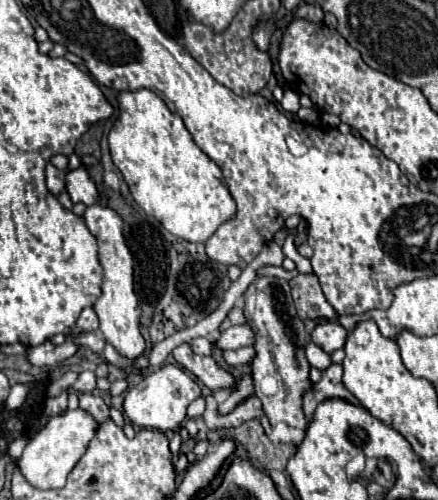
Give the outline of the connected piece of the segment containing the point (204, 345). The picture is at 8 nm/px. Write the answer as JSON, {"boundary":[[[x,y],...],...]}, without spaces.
{"boundary":[[[197,337],[189,345],[197,355],[211,355],[211,343],[205,337]]]}

